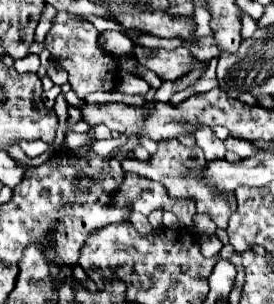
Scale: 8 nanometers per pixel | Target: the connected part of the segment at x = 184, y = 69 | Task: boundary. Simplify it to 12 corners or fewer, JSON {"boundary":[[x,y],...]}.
{"boundary":[[135,45],[140,65],[163,82],[203,67],[187,47],[166,51]]}

